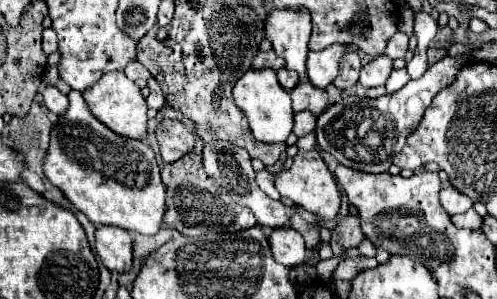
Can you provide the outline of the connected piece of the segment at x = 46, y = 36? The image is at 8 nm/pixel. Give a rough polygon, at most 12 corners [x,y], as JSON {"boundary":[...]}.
{"boundary":[[53,28],[43,30],[43,52],[57,52]]}

